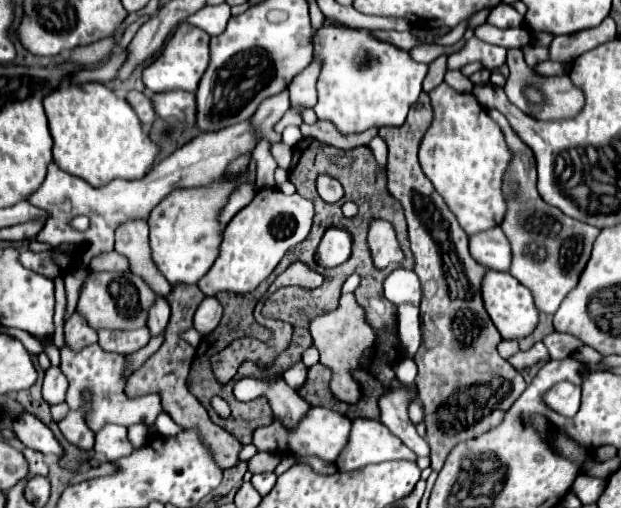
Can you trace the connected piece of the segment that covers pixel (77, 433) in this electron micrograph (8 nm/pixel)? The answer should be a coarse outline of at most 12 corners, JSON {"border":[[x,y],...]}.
{"border":[[90,391],[84,403],[58,423],[64,437],[82,449],[94,447],[86,423],[92,411]]}

